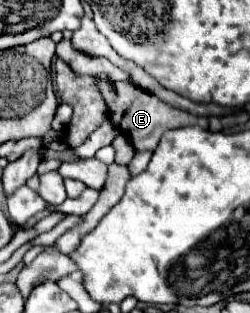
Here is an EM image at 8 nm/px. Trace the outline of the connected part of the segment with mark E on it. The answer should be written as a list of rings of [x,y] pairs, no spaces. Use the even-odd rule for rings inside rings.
[[[97,80],[97,88],[101,92],[101,96],[105,98],[105,104],[109,108],[109,118],[111,122],[131,140],[131,144],[135,146],[135,152],[153,152],[159,144],[159,138],[165,130],[171,128],[183,128],[183,126],[201,126],[201,128],[209,128],[209,120],[207,118],[199,118],[193,116],[185,110],[177,110],[171,108],[169,104],[157,100],[153,94],[145,92],[143,88],[137,88],[131,82],[103,82]]]

